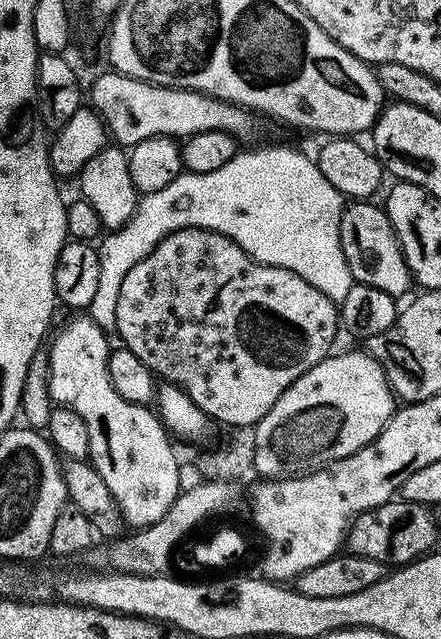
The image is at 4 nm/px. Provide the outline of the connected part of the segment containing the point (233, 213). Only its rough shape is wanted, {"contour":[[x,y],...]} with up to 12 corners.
{"contour":[[289,145],[182,171],[100,238],[87,313],[116,330],[127,271],[210,229],[335,303],[355,284],[343,198]]}

